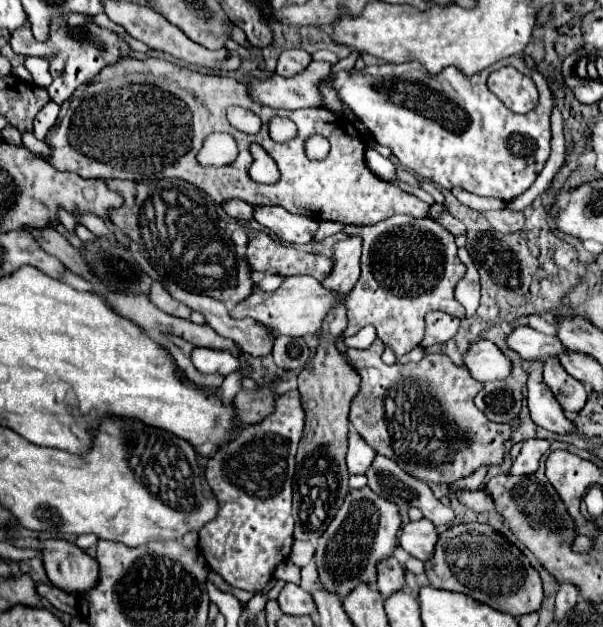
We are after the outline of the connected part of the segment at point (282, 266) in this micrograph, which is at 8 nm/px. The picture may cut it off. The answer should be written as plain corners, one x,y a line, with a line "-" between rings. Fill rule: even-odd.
254,231
248,241
248,265
252,271
264,271
270,275
296,275
306,273
322,281
332,271
332,259
322,253
308,253
290,249
272,241
266,233

